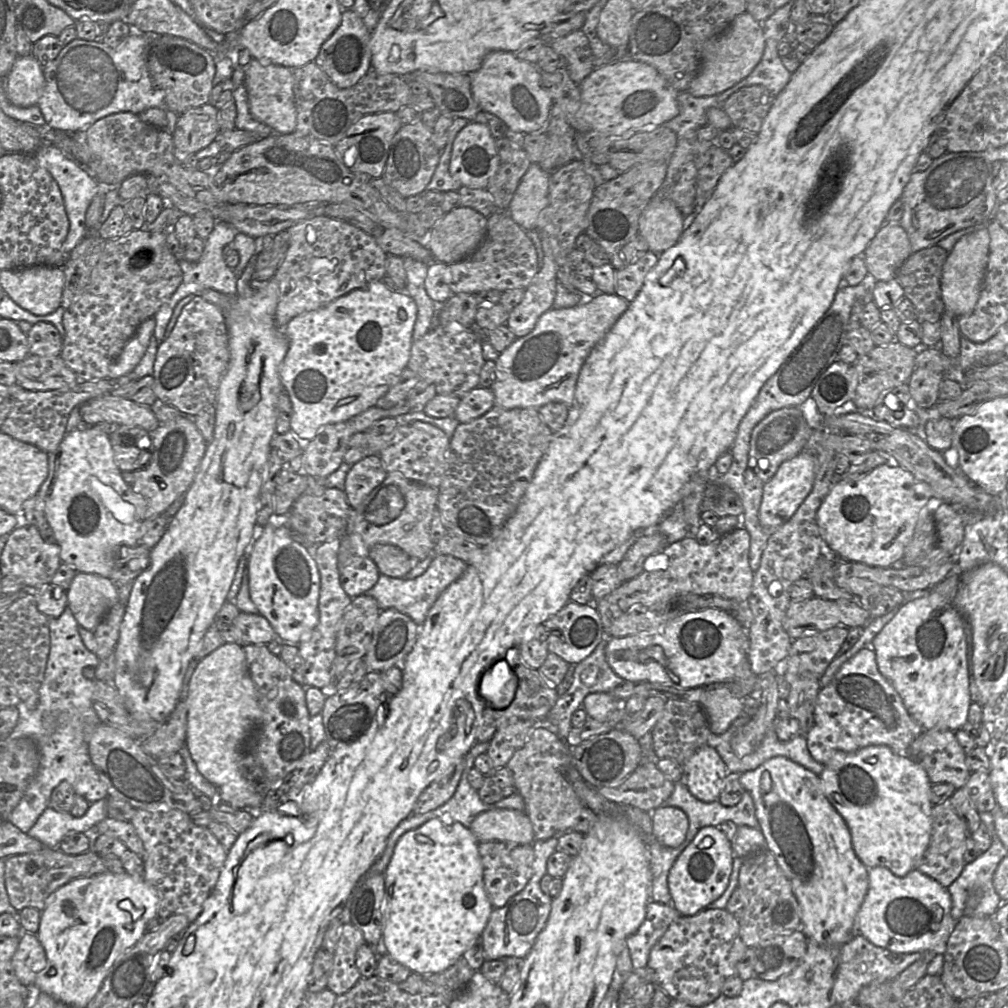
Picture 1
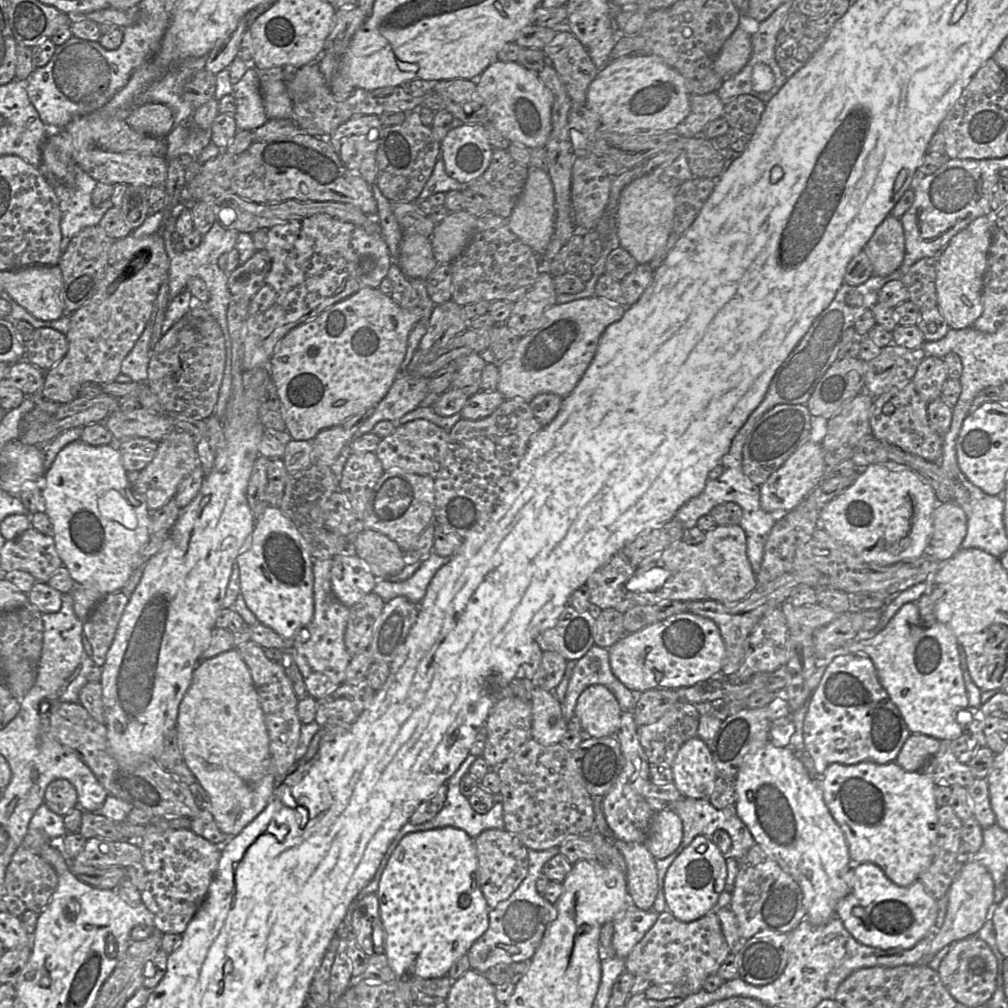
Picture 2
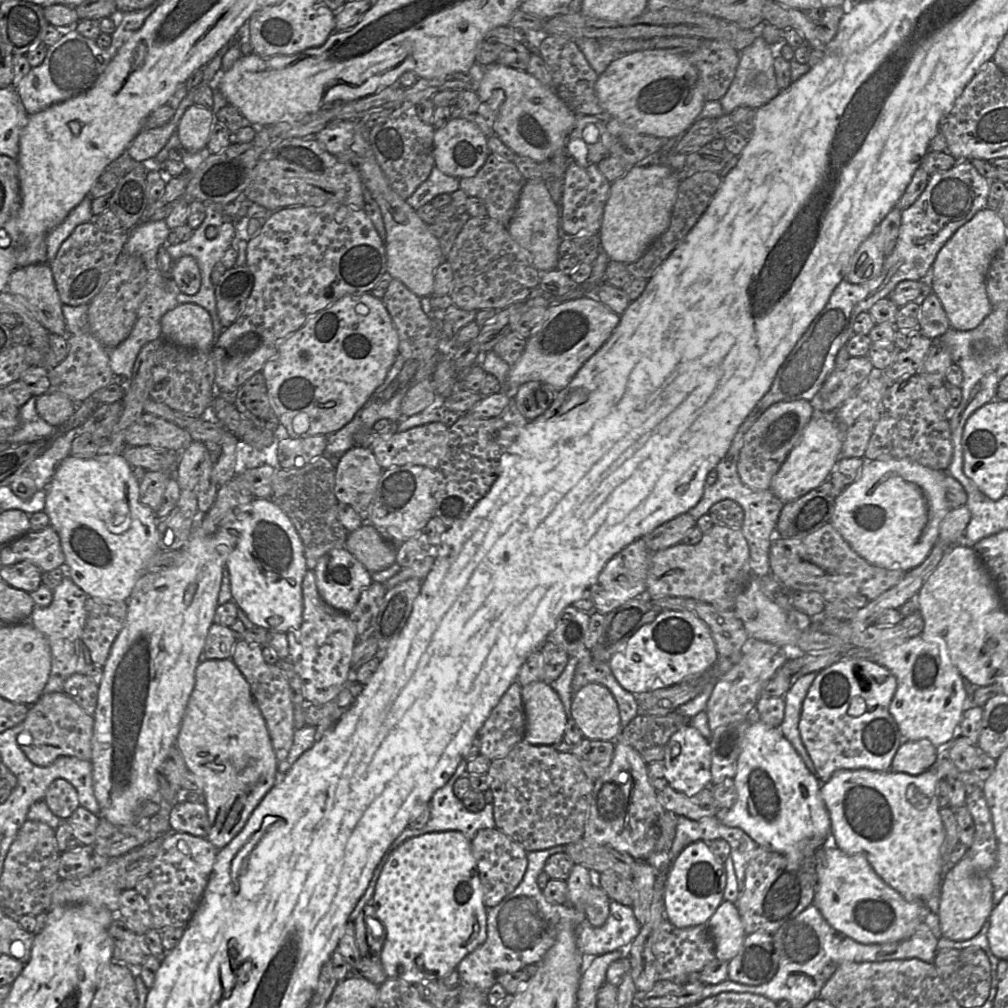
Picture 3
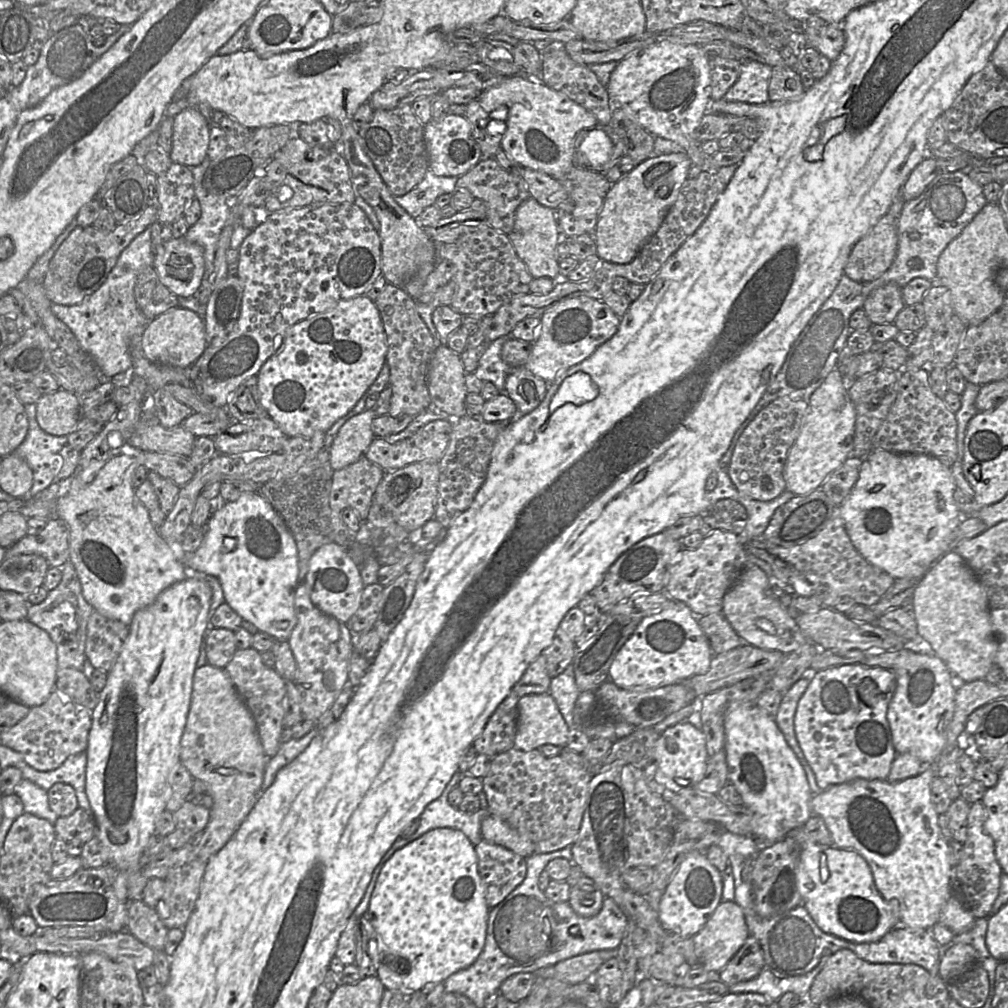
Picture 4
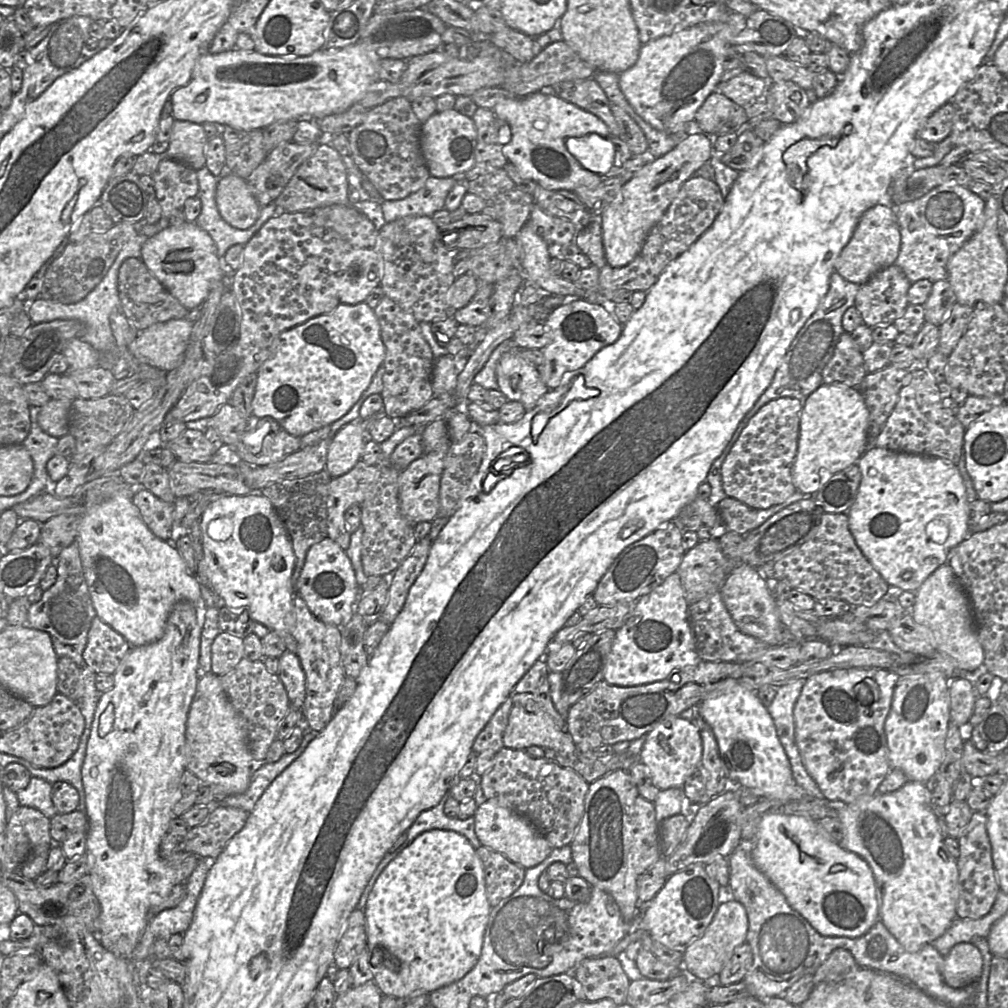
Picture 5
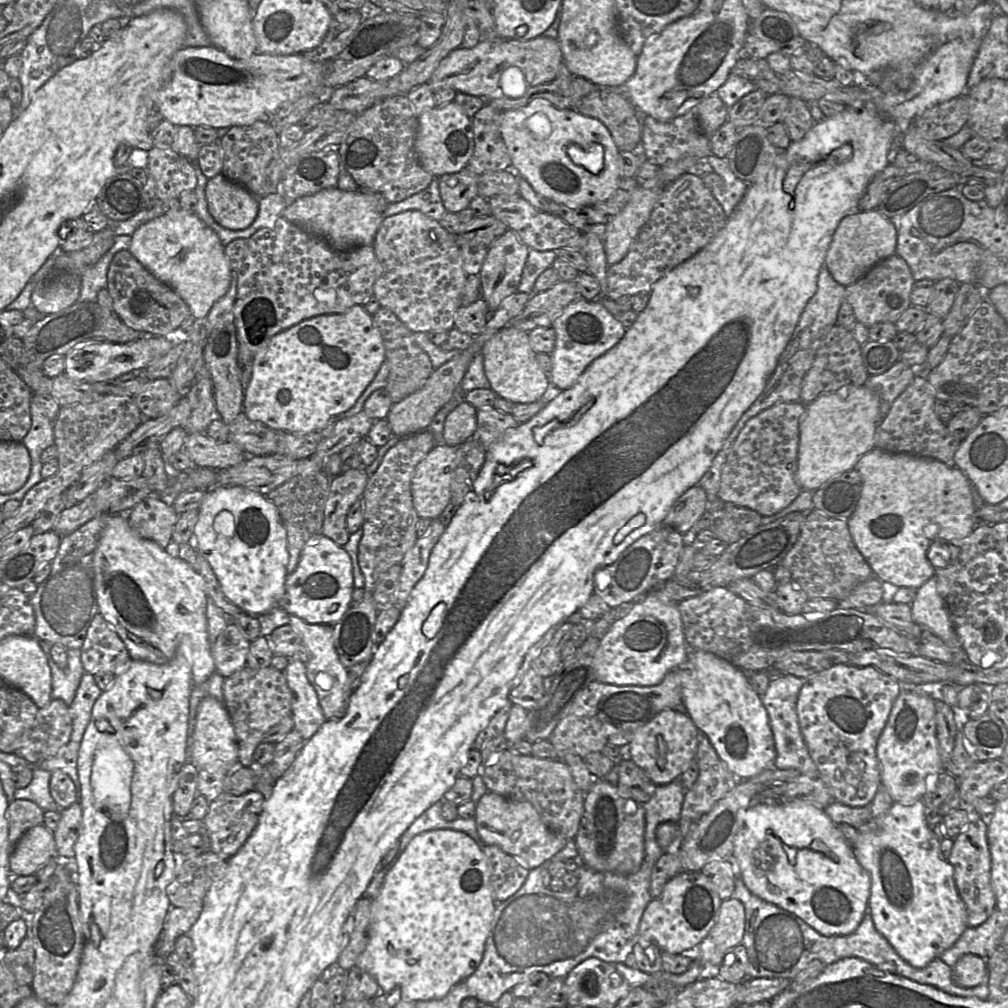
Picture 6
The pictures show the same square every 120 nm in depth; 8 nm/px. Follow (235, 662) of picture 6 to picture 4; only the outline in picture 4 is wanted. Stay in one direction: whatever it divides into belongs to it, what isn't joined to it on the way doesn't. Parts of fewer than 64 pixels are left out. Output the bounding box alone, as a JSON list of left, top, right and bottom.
[206,628,237,668]

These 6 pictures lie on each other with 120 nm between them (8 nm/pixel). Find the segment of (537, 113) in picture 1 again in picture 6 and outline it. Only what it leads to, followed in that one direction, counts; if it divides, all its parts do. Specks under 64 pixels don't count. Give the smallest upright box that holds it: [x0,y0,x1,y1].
[500,98,622,208]

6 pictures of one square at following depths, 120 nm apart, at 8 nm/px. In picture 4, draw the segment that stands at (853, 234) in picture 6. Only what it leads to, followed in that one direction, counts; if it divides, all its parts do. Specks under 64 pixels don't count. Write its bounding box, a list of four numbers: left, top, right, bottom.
[844,213,897,282]

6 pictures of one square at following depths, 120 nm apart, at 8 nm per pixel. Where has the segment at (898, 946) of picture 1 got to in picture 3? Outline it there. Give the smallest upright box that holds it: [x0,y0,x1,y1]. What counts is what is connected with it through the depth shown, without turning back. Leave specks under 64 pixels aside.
[814,842,928,944]

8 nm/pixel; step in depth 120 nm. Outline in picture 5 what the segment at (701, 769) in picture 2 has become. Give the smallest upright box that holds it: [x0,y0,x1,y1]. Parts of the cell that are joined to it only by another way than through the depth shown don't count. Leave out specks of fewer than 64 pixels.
[640,716,703,790]

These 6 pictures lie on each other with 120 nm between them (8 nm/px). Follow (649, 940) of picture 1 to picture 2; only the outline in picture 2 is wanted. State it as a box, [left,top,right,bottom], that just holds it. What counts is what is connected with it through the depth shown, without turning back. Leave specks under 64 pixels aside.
[612,904,659,959]

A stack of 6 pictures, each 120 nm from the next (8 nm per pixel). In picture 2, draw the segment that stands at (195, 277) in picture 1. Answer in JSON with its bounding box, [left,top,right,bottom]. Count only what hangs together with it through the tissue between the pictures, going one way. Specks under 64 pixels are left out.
[163,222,239,341]

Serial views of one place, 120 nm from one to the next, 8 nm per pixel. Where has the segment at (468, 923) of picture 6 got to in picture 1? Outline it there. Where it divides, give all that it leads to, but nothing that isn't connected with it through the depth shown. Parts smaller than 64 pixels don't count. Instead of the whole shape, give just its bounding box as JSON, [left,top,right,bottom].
[382,819,494,973]

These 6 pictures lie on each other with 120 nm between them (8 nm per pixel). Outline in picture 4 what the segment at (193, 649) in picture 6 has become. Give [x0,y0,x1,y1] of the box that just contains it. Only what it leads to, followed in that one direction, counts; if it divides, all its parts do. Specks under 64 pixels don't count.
[56,454,190,626]

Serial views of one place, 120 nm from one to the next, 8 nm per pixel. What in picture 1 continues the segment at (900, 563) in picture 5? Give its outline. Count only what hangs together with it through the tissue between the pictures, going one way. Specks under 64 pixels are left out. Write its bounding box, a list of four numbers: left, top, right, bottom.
[817,464,931,568]

